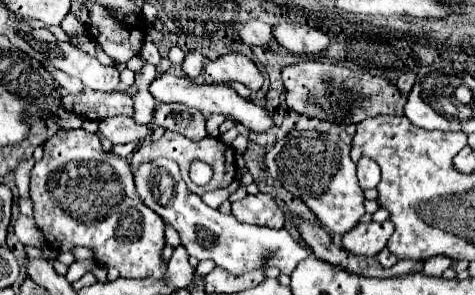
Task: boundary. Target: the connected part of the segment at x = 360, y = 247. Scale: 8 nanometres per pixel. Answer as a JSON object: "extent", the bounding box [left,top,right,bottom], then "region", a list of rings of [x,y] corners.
{"extent":[342,221,394,257],"region":[[[384,221],[384,223],[360,223],[352,233],[346,233],[342,239],[342,245],[346,251],[354,255],[364,255],[364,257],[376,257],[384,247],[390,235],[394,233],[394,223]]]}

